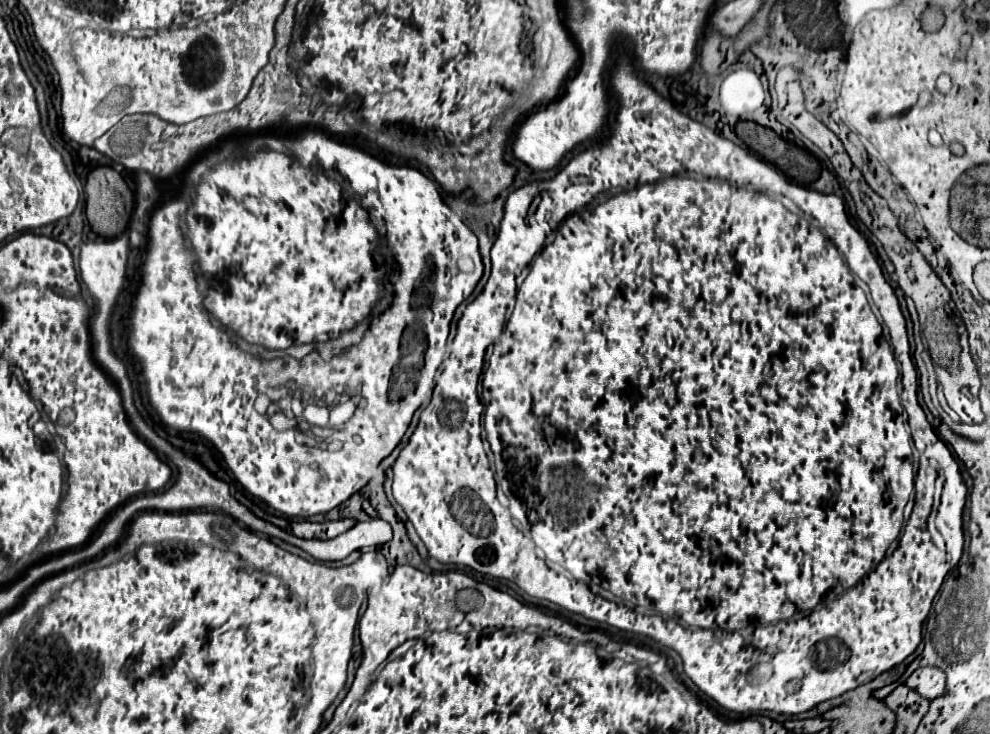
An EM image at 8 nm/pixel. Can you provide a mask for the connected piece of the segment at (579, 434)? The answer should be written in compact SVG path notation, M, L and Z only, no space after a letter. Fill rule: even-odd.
M625 52L625 53L618 53L618 54L617 54L617 56L616 56L616 59L615 59L615 61L614 61L614 63L613 63L613 65L612 65L612 67L611 67L611 70L610 70L610 72L609 72L609 76L608 76L608 78L607 78L607 80L608 80L608 79L609 79L609 85L608 85L608 86L609 86L609 90L610 90L610 92L611 92L611 94L612 94L612 95L613 95L613 97L614 97L614 99L615 99L615 102L617 102L617 114L615 114L615 124L613 124L613 126L611 126L611 136L609 136L609 138L607 138L607 140L603 140L603 142L601 142L601 144L597 144L597 146L591 146L591 148L587 148L587 150L585 150L585 152L581 152L581 154L577 154L577 156L573 156L573 158L571 158L571 160L569 160L569 162L567 162L567 166L565 166L565 168L561 168L561 172L559 172L559 174L557 174L557 176L555 176L555 178L551 178L551 180L543 180L543 182L533 182L533 184L525 184L525 186L521 186L521 188L519 188L519 190L515 190L515 192L511 192L511 194L509 194L509 198L507 198L507 202L505 202L505 214L503 214L503 220L501 220L501 228L499 228L499 234L497 234L497 240L495 240L495 244L493 244L493 248L491 248L491 266L493 266L493 268L491 268L491 276L489 276L489 280L487 280L487 284L485 284L485 288L483 288L483 292L481 292L481 294L479 294L479 296L477 296L477 297L476 297L476 298L475 298L475 300L473 300L473 301L471 301L471 302L468 302L468 301L467 301L467 300L466 300L466 301L464 301L464 302L462 302L462 303L461 303L461 304L460 304L460 305L459 305L459 306L457 306L457 310L455 310L455 312L454 312L454 315L453 315L453 318L452 318L452 320L451 320L451 324L450 324L450 326L449 326L449 327L450 327L450 331L449 331L449 336L448 336L448 338L447 338L447 340L453 340L453 341L452 341L452 342L451 342L451 356L448 356L448 358L446 358L446 359L445 359L445 360L444 360L444 361L443 361L443 365L445 365L445 370L443 370L443 372L441 372L441 376L439 376L439 377L438 377L438 378L437 378L437 379L436 379L436 380L437 380L437 382L435 382L435 390L433 390L433 398L431 398L431 402L429 402L429 406L427 406L427 408L425 408L425 410L423 410L423 412L421 412L421 420L419 420L419 422L418 422L418 424L417 424L417 427L416 427L416 429L415 429L415 431L414 431L414 432L413 432L413 436L411 436L411 440L409 440L409 444L407 444L407 446L405 446L405 448L403 448L403 450L401 450L401 454L399 454L399 458L397 458L397 462L395 462L395 464L393 464L393 498L395 498L395 502L397 502L397 504L399 504L399 506L401 506L401 508L403 508L403 510L405 510L405 514L407 514L407 518L409 518L409 520L411 520L411 522L413 522L413 526L415 526L415 530L417 530L417 534L419 534L419 538L421 538L421 540L423 540L423 544L425 544L425 546L427 546L427 550L429 550L429 556L431 556L431 558L435 558L435 560L437 560L437 562L441 562L441 564L463 564L463 566L469 566L469 568L473 568L473 570L477 570L477 572L481 572L481 574L489 574L489 576L495 576L495 578L505 578L505 580L511 580L511 582L515 582L515 584L517 584L517 586L519 586L519 588L521 588L521 590L523 590L523 592L527 592L527 594L529 594L529 596L533 596L533 598L539 598L539 600L549 600L549 602L553 602L553 604L557 604L557 606L563 606L563 608L565 608L565 610L571 610L571 612L577 612L577 614L581 614L581 616L585 616L585 618L589 618L589 620L595 620L595 622L605 622L605 624L609 624L609 626L615 626L615 628L619 628L619 630L625 630L625 632L635 632L635 634L643 634L643 636L649 636L649 638L653 638L653 640L659 640L659 642L661 642L661 644L665 644L665 646L669 646L669 648L673 648L673 650L675 650L675 652L677 652L677 654L679 654L679 656L681 656L681 660L683 660L683 668L685 668L685 674L687 674L687 676L689 676L689 678L691 678L691 680L693 680L693 682L695 682L695 686L697 686L697 688L699 688L699 690L701 690L701 692L705 692L705 694L707 694L707 696L711 696L711 698L713 698L713 700L715 700L715 702L717 702L717 704L721 704L721 706L723 706L723 708L727 708L727 710L731 710L731 712L737 712L737 713L741 713L741 714L751 714L751 713L753 713L753 714L757 714L757 713L758 713L758 712L759 712L759 711L766 711L766 710L769 710L769 711L771 711L771 712L777 712L777 714L801 714L801 712L807 712L807 710L811 710L811 708L813 708L813 706L817 706L817 704L821 704L821 702L825 702L825 700L831 700L831 698L837 698L837 696L841 696L841 694L843 694L843 692L849 692L849 690L853 690L853 688L857 688L857 686L859 686L859 684L857 684L857 678L859 678L859 676L861 676L861 674L863 674L863 672L873 672L873 676L879 676L879 674L883 674L883 672L887 672L887 670L891 670L891 668L893 668L893 666L897 666L897 664L901 664L901 662L903 662L903 660L905 660L905 658L907 658L907 656L909 656L909 654L913 654L913 652L915 652L915 648L917 648L917 646L919 646L919 642L921 642L921 626L923 626L923 620L925 620L925 618L927 618L927 614L929 614L929 608L931 608L931 602L933 602L933 598L935 598L935 594L937 594L937 592L939 592L939 588L941 588L941 584L943 584L943 578L945 578L945 576L947 576L947 572L949 572L949 570L951 570L951 568L955 568L955 566L957 566L957 562L959 562L959 558L961 558L961 554L963 554L963 544L965 544L965 536L963 536L963 510L964 510L964 509L963 509L963 508L965 508L965 500L967 500L967 486L965 486L965 482L963 482L963 478L961 478L961 472L959 472L959 464L957 464L957 460L955 460L955 458L953 458L953 454L951 454L951 452L949 452L949 448L947 448L947 446L945 446L945 444L943 444L943 442L941 442L941 440L939 440L939 438L937 438L937 434L935 434L935 432L933 432L933 428L931 428L931 424L929 424L929 422L927 422L927 416L925 416L925 412L923 412L923 409L922 409L922 407L921 407L921 406L919 406L919 402L917 402L917 370L915 370L915 366L913 366L913 362L911 362L911 354L909 354L909 338L907 338L907 328L905 328L905 318L903 318L903 312L901 312L901 308L899 308L899 300L897 300L897 296L895 296L895 292L893 292L893 288L891 288L891 286L889 286L889 284L887 284L887 280L885 280L885 276L883 276L883 272L881 272L881 268L879 268L879 264L877 264L877 260L875 260L875 256L873 256L873 254L871 254L871 250L869 250L869 244L867 244L867 240L865 240L865 238L863 238L863 236L861 236L861 234L859 234L859 232L857 232L857 230L855 230L855 228L853 228L853 226L851 226L851 224L850 224L850 221L849 221L849 218L847 218L847 214L845 214L845 209L846 209L846 208L845 208L845 204L843 204L843 200L841 200L841 198L839 198L839 196L835 196L835 194L817 194L817 192L815 192L815 190L809 190L809 187L807 187L807 186L799 186L799 184L798 184L798 183L796 183L796 182L795 182L795 181L793 181L793 180L791 180L791 179L790 179L790 178L788 178L788 177L787 177L787 176L786 176L786 175L785 175L785 174L783 174L783 173L782 173L782 172L780 172L780 171L779 171L779 170L778 170L778 169L777 169L777 168L775 168L775 167L774 167L774 166L773 166L773 165L772 165L772 164L770 164L770 163L767 163L767 162L766 162L766 161L765 161L765 160L763 160L763 159L762 159L762 158L761 158L761 157L760 157L760 156L757 156L757 154L755 154L755 153L754 153L754 152L752 152L752 153L751 153L751 151L749 151L749 150L748 150L748 149L746 149L746 148L744 148L744 149L743 149L743 148L741 148L741 146L737 146L737 144L733 144L733 142L731 142L731 140L727 140L727 138L721 138L721 136L719 136L719 134L715 134L715 132L713 132L713 130L709 130L709 128L707 128L707 126L703 126L703 124L699 124L699 122L695 122L695 120L693 120L693 118L689 118L689 116L685 116L685 120L683 120L683 114L681 114L681 112L679 112L679 110L675 110L675 108L673 108L673 104L671 104L671 102L669 102L669 100L667 100L667 99L666 99L666 98L665 98L665 97L663 97L663 96L659 96L659 92L655 92L655 90L653 90L653 88L651 88L651 84L647 84L647 82L645 82L645 80L644 80L644 79L643 79L643 78L642 78L642 77L641 77L641 76L639 76L639 75L638 75L638 72L637 72L637 71L636 71L636 69L635 69L635 68L634 68L634 67L633 67L633 64L632 64L632 63L633 63L633 62L632 62L632 56L631 56L631 54L627 54L627 52ZM681 170L693 170L693 172L699 172L699 174L705 174L705 176L703 176L703 178L699 178L699 180L697 180L697 178L683 178L683 176L679 176L679 172L681 172ZM603 190L619 190L619 192L617 192L617 194L613 194L613 196L611 196L611 198L607 198L607 200L605 200L605 202L601 202L601 204L595 204L595 198L597 198L597 194L599 194L599 192L603 192ZM537 192L539 192L539 193L541 193L541 202L540 202L540 204L539 204L539 206L538 206L538 207L537 207L537 206L535 206L535 208L537 208L537 210L536 210L536 216L531 216L531 212L529 212L529 210L527 210L527 208L531 208L531 206L533 206L533 202L535 202L535 200L529 200L529 198L531 198L531 194L537 194ZM553 232L555 232L555 240L553 240L553 242L551 242L551 244L547 244L547 246L545 246L545 248L541 248L541 250L539 250L539 254L537 254L537 256L535 256L535 252L537 252L537 248L539 248L539 246L543 246L543 240L545 240L545 234L551 234L551 233L553 233ZM529 260L533 260L533 262L531 262L531 268L529 268L529 274L527 274L527 278L525 278L525 280L523 280L523 284L521 284L521 288L519 288L519 290L517 290L517 285L516 285L516 279L517 279L517 277L518 277L518 276L519 276L519 275L520 275L520 274L521 274L521 270L523 270L523 268L525 268L525 266L527 266L527 264L529 264ZM514 306L515 306L515 310L513 310L513 314L511 314L511 318L509 318L509 320L507 320L507 319L508 319L508 316L507 316L507 313L508 313L508 312L507 312L507 309L508 309L508 308L514 308ZM488 360L489 360L489 368L487 368L487 372L485 372L485 374L483 374L483 404L485 404L485 418L483 418L483 422L485 422L485 432L487 432L487 442L489 442L489 446L491 446L491 450L493 450L493 454L495 454L495 468L497 468L497 476L495 476L495 478L497 478L497 482L499 482L499 486L501 486L501 488L503 488L503 492L505 492L505 496L507 496L507 500L509 500L509 510L511 510L511 514L509 514L509 510L507 510L507 508L503 508L503 506L501 506L501 504L499 504L499 500L497 500L497 496L495 496L495 480L493 480L493 472L491 472L491 470L489 470L489 462L487 462L487 454L485 454L485 450L483 450L483 440L482 440L482 427L481 427L481 423L480 423L480 422L481 422L481 415L482 415L482 413L483 413L483 410L484 410L484 407L483 407L483 404L482 404L482 403L481 403L481 400L480 400L480 397L479 397L479 391L480 391L480 387L479 387L479 388L478 388L478 385L480 385L480 384L481 384L481 372L483 372L483 370L484 370L484 367L485 367L485 363L487 363L487 362L488 362ZM897 363L898 363L898 364L899 364L899 369L900 369L900 371L901 371L901 372L900 372L900 378L901 378L901 384L902 384L902 390L901 390L901 394L900 394L900 398L899 398L899 392L897 392L897 378L899 378L899 370L897 370ZM915 450L916 450L916 451L917 451L917 470L919 470L919 471L917 471L917 474L916 474L916 478L915 478L915 491L916 491L916 495L915 495L915 501L916 501L916 502L915 502L915 506L914 506L914 508L913 508L913 511L912 511L912 513L911 513L911 515L910 515L910 517L909 517L909 519L908 519L908 521L907 521L907 524L906 524L906 526L904 526L904 528L903 528L903 535L901 535L901 537L900 537L900 538L899 538L899 541L898 541L898 545L897 545L897 547L896 547L896 548L895 548L895 552L893 552L893 554L891 554L891 556L887 556L887 558L883 558L883 556L885 556L885 552L887 552L887 548L889 548L889 544L891 544L891 542L893 542L893 540L895 540L895 538L897 538L897 536L899 536L899 532L901 532L901 526L903 526L903 521L904 521L904 516L903 516L903 513L904 513L904 508L905 508L905 504L907 504L907 500L909 500L909 494L911 494L911 490L913 490L913 453L914 453L914 452L915 452ZM920 454L921 454L921 458L925 458L925 468L923 468L923 467L921 467L921 466L920 466L920 467L919 467L919 461L920 461ZM927 458L933 458L933 460L935 460L935 462L937 462L937 466L939 466L939 470L943 470L943 474L945 474L945 486L943 486L943 494L941 494L941 506L939 506L939 512L937 512L937 530L939 530L939 532L941 532L941 536L943 536L943 538L945 538L945 544L947 544L947 552L941 552L941 550L939 550L939 548L937 548L937 546L935 546L935 544L933 544L933 542L931 542L931 536L929 536L929 531L928 531L928 530L927 530L927 527L926 527L926 526L927 526L927 519L928 519L928 516L929 516L929 515L930 515L930 513L931 513L931 510L932 510L932 506L933 506L933 496L934 496L934 491L935 491L935 487L934 487L934 483L935 483L935 480L936 480L936 478L937 478L937 471L935 471L935 469L934 469L934 468L932 468L932 467L927 467ZM513 506L521 506L521 508L523 508L523 512L525 512L525 514L526 514L526 518L521 518L521 520L525 520L525 522L523 522L523 524L522 524L522 523L521 523L521 524L520 524L520 523L518 523L518 524L517 524L517 523L513 523L513 518L512 518L512 516L513 516ZM590 584L597 584L597 586L604 586L604 588L605 588L605 589L607 589L607 590L609 590L609 591L611 591L611 592L612 592L612 593L613 593L613 594L614 594L614 595L615 595L615 596L616 596L616 597L617 597L617 598L618 598L618 600L617 600L617 602L613 602L613 600L607 600L607 598L603 598L603 596L601 596L601 594L593 594L593 592L591 592L591 588L590 588ZM741 628L753 628L753 636L751 636L751 642L749 642L749 644L745 644L745 640L739 640L739 632L737 632L737 630L741 630Z

